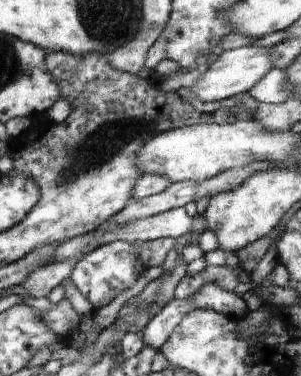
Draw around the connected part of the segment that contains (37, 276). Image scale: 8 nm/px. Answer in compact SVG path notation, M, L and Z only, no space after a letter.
M80 258L73 260L63 260L63 262L53 262L47 266L42 266L41 270L33 272L23 283L26 293L32 298L48 296L55 286L61 285L65 278L69 278L73 272L73 266L79 262Z

